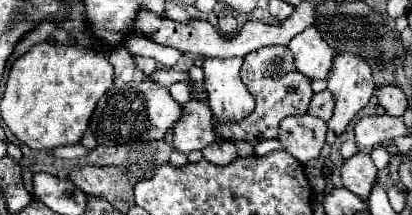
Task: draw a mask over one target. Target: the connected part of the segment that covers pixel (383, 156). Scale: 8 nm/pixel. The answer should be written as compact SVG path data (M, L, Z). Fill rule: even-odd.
M378 146L378 148L374 148L372 152L370 152L370 156L372 156L372 160L374 160L374 164L382 170L382 168L386 168L388 166L388 160L390 160L390 154L382 148L382 146Z

